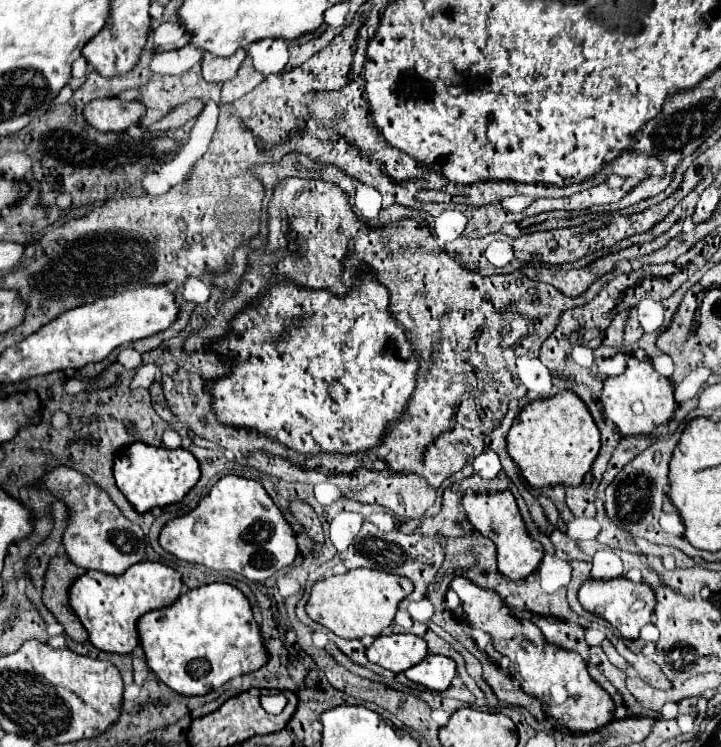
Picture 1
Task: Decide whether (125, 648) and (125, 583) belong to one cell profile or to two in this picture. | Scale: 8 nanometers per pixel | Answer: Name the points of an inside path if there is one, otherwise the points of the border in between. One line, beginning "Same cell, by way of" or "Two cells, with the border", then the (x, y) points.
Same cell, by way of (127, 604)

